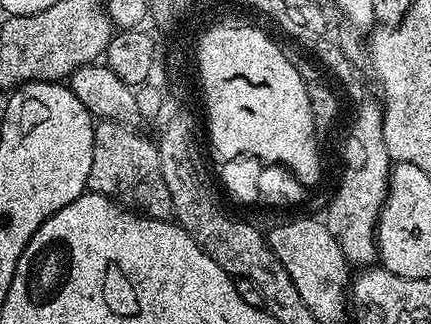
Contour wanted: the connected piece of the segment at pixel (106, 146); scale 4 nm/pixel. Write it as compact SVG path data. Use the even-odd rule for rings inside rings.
M117 121L94 124L88 192L111 197L118 205L140 216L153 217L156 221L170 220L173 217L171 191L167 191L167 183L163 183L159 151L152 140L140 137L137 132L136 128Z

